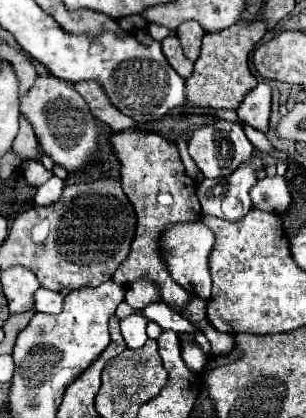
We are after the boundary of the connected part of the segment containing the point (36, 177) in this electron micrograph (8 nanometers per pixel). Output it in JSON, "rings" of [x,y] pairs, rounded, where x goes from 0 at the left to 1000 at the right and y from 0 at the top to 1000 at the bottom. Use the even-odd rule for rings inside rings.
{"rings":[[[92,383],[92,388],[78,388],[72,402],[78,402],[85,435],[105,440],[105,445],[137,445],[137,440],[170,421],[170,411],[150,407],[150,402],[144,402],[131,388],[118,388],[118,383]]]}

